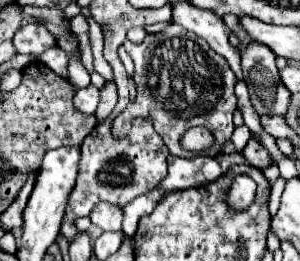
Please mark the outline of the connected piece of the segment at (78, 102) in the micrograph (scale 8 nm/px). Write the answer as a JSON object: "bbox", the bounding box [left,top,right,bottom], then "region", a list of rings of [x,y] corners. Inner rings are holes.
{"bbox":[74,84,100,114],"region":[[[94,84],[80,88],[74,94],[74,106],[84,114],[94,114],[98,102],[100,102],[100,90]]]}

